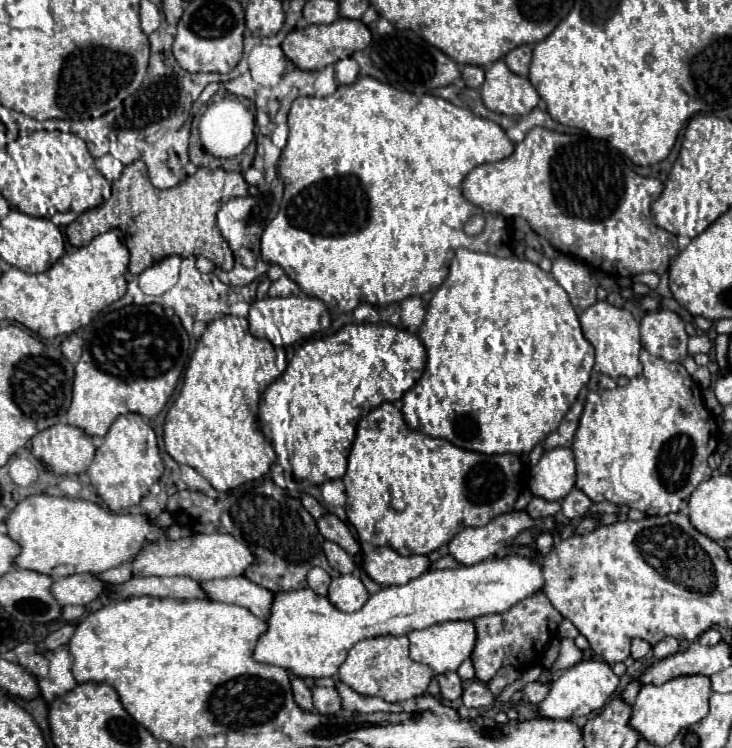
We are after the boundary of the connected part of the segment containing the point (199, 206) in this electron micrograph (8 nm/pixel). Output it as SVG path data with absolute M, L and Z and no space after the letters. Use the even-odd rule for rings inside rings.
M134 161L124 167L122 177L114 181L112 197L96 209L84 211L74 223L68 225L68 241L76 247L88 245L96 235L108 229L120 229L126 235L130 249L130 273L142 273L150 265L164 257L206 257L216 267L230 271L234 267L234 257L216 227L216 213L232 197L246 197L248 185L242 173L230 173L224 169L200 167L194 175L186 177L180 185L160 191L150 185L144 161Z

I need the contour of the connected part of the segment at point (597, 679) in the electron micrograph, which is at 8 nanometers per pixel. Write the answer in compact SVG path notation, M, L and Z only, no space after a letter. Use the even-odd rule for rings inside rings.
M584 659L576 663L574 667L566 669L556 681L550 685L548 697L538 705L538 711L542 717L548 719L572 719L572 717L584 717L594 711L600 711L610 695L618 689L620 677L610 669L608 663L604 661L594 661L594 659Z

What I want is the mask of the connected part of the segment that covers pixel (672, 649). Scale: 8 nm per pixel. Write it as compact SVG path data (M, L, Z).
M666 637L666 639L658 641L658 643L652 647L652 651L654 651L654 657L656 657L656 659L664 659L664 657L676 653L678 647L680 647L680 645L678 645L678 641L676 641L674 637Z

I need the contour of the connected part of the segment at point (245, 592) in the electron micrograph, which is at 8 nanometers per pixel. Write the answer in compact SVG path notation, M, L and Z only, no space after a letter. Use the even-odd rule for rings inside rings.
M228 577L228 579L206 581L206 583L202 583L202 589L208 593L208 599L242 605L260 619L270 617L274 593L246 577Z

